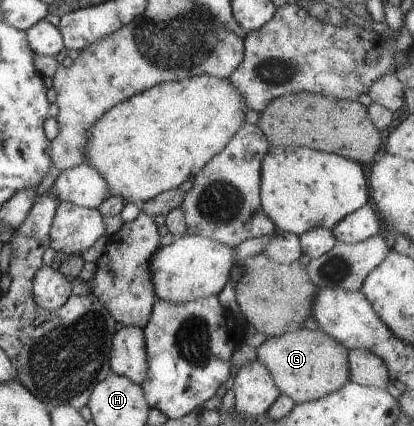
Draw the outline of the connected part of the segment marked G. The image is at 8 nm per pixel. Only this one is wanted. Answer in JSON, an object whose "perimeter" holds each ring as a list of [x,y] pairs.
{"perimeter":[[[299,327],[297,330],[286,332],[280,337],[271,337],[264,341],[257,351],[257,358],[268,368],[282,394],[291,397],[295,404],[316,401],[350,381],[349,349],[322,330],[312,330]]]}

